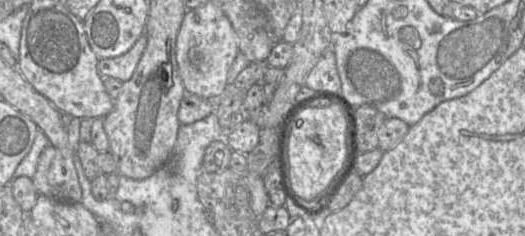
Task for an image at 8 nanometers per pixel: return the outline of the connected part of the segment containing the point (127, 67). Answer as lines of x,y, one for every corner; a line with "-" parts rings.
144,33
134,46
125,54
114,58
98,60
98,71
102,77
112,77
121,82
131,79
147,46
147,36

